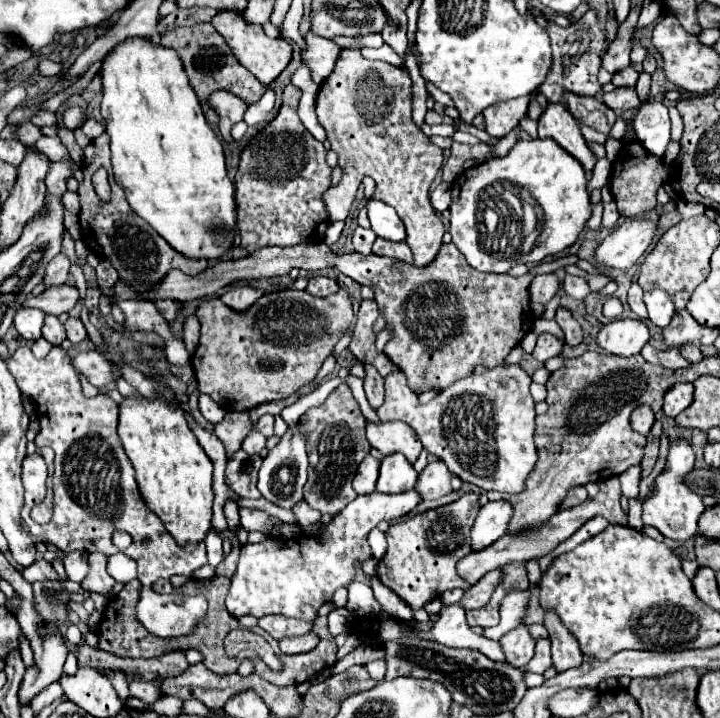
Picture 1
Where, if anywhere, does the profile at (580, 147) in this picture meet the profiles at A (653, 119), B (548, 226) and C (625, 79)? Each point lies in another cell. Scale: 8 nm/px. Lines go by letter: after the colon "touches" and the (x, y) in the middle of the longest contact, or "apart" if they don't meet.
A: apart
B: touches (566, 152)
C: apart

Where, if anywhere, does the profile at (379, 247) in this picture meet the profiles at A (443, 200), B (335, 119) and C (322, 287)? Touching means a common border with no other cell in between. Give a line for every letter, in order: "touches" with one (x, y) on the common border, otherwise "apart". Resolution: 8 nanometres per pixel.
A: apart
B: touches (410, 250)
C: apart

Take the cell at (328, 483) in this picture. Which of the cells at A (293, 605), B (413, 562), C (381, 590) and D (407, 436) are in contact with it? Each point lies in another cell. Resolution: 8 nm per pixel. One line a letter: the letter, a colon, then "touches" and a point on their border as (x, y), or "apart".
A: touches (345, 505)
B: apart
C: apart
D: touches (366, 436)

